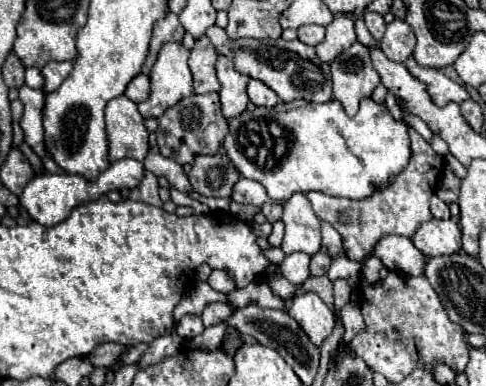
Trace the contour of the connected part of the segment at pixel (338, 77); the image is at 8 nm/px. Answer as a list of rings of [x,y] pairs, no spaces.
[[[359,41],[331,61],[331,79],[333,97],[343,103],[347,115],[355,115],[361,97],[369,97],[381,83],[367,55],[367,47]]]

